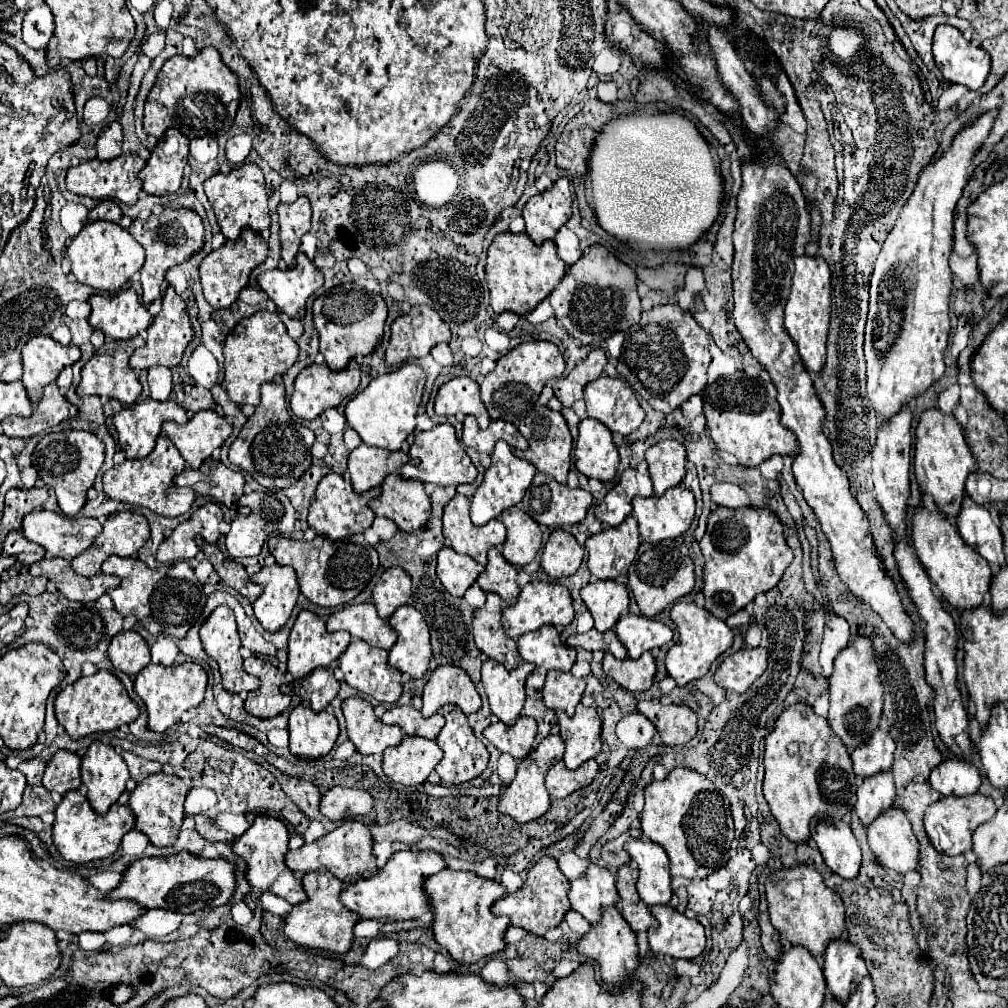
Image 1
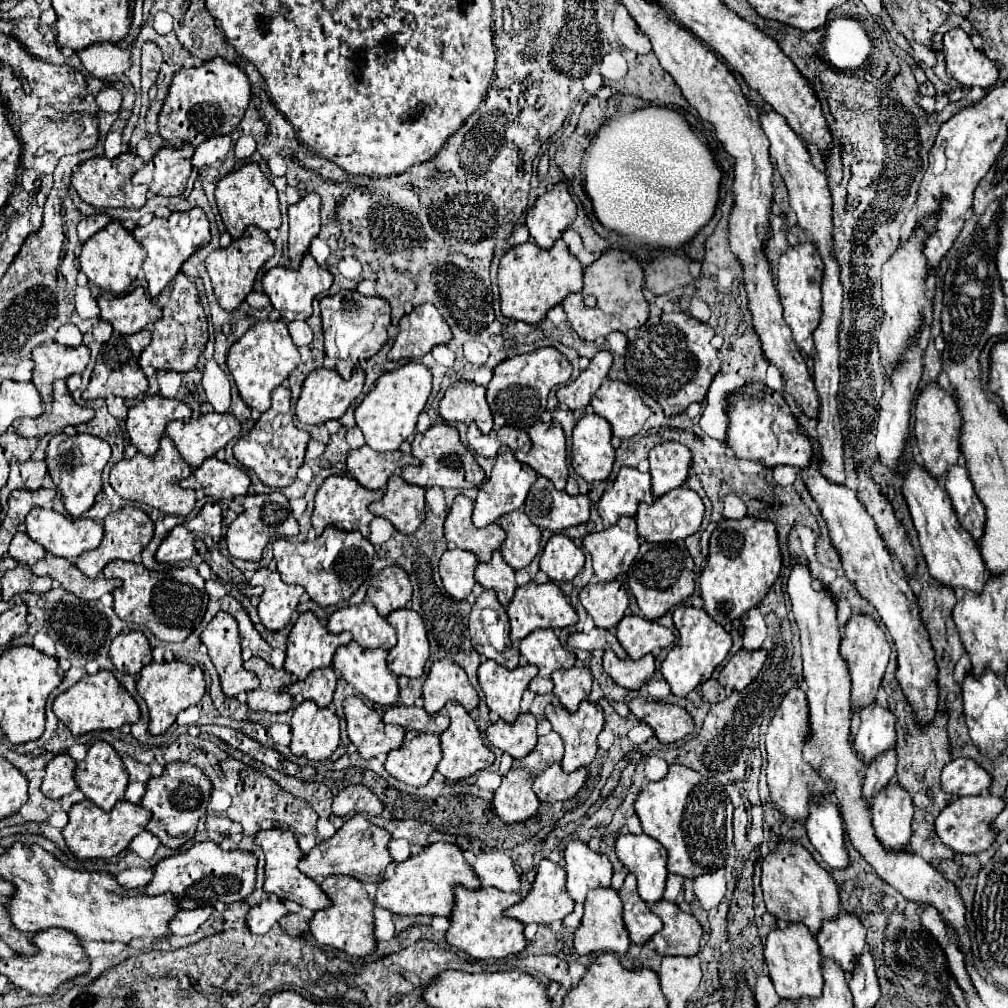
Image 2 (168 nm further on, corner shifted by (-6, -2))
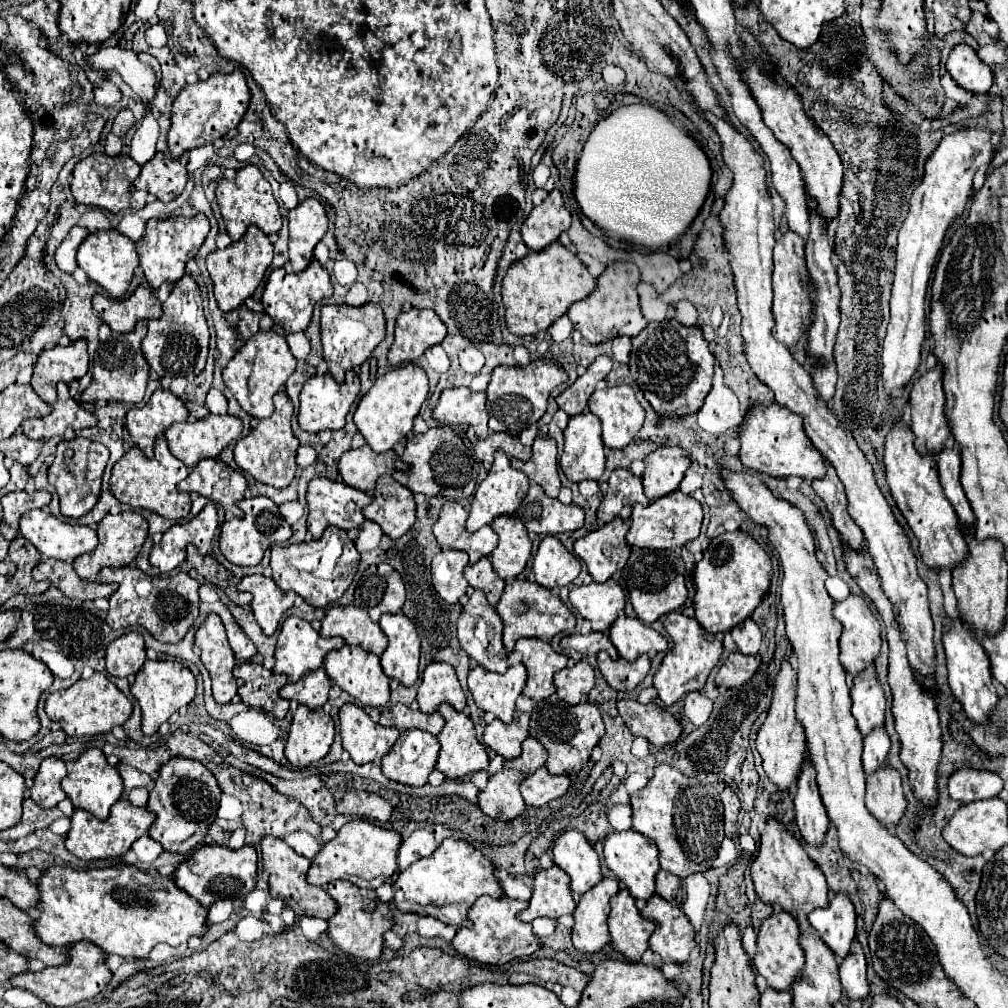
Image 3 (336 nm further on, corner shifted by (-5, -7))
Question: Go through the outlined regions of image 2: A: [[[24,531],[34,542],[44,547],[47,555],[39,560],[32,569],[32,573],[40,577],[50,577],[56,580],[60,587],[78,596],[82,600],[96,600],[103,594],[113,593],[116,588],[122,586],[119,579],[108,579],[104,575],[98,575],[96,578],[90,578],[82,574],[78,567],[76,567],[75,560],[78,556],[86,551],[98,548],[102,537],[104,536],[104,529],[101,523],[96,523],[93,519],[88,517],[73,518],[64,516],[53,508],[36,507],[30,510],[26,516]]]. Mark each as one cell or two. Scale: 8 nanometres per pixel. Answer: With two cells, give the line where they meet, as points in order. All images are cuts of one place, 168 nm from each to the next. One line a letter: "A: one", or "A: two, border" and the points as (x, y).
A: two, border (47, 555), (58, 555), (74, 561)

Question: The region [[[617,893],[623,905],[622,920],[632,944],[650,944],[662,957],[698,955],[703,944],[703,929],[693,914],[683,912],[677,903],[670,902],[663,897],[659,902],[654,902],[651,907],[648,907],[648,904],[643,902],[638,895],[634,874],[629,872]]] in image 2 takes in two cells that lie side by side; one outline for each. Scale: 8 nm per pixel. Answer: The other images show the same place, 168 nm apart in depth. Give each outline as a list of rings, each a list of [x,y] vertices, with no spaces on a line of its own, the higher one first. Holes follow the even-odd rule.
[[[628,872],[623,886],[617,893],[622,901],[622,920],[630,942],[635,945],[650,944],[652,936],[662,930],[663,923],[638,895],[634,874]]]
[[[661,898],[650,910],[662,920],[663,928],[652,936],[650,946],[660,956],[698,955],[702,947],[703,929],[693,914],[683,912],[677,903]]]

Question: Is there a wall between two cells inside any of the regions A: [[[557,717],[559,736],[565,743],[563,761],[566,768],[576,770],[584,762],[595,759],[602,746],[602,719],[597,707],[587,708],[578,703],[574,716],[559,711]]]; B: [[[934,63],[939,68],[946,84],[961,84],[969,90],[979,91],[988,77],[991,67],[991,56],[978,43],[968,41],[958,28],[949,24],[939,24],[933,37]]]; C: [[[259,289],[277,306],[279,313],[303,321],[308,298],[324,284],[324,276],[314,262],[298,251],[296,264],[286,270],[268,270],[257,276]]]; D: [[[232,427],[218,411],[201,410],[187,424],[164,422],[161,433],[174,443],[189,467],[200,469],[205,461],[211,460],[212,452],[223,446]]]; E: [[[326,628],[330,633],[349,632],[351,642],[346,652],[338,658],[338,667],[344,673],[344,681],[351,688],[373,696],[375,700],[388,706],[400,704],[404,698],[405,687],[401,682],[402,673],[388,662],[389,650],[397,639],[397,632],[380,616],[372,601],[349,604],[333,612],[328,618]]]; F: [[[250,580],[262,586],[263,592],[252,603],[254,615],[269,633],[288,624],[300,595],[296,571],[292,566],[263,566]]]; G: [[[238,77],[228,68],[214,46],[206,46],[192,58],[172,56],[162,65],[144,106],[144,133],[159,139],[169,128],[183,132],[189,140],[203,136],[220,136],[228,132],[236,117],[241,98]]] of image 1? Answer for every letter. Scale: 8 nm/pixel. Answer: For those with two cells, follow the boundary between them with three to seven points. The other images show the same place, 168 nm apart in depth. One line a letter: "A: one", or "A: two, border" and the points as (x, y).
A: one
B: one
C: one
D: one
E: two, border (351, 639), (354, 637), (359, 638), (369, 645), (388, 651)
F: one
G: one

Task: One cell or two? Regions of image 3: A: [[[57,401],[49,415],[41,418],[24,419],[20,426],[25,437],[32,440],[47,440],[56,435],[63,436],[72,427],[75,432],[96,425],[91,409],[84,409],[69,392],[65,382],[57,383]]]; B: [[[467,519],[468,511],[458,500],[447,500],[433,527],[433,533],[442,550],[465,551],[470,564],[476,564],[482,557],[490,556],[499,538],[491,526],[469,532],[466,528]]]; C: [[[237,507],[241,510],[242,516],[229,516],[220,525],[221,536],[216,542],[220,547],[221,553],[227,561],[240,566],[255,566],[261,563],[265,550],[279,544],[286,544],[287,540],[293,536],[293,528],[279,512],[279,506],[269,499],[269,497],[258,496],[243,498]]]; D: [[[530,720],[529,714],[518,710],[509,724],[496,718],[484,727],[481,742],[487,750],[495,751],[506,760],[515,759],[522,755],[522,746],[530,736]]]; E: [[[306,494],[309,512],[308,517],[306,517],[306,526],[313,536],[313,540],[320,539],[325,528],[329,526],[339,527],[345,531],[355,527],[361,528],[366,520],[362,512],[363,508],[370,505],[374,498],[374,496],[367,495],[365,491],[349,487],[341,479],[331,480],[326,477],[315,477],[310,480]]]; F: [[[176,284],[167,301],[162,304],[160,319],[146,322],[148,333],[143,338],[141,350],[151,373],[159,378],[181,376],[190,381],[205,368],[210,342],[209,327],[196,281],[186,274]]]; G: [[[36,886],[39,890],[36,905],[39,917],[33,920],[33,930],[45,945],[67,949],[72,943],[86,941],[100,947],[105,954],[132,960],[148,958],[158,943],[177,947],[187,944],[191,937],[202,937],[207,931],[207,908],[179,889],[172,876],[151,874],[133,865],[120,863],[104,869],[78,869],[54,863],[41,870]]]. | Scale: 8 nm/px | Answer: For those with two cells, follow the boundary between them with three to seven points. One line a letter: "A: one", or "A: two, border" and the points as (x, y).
A: one
B: one
C: one
D: one
E: one
F: one
G: one

